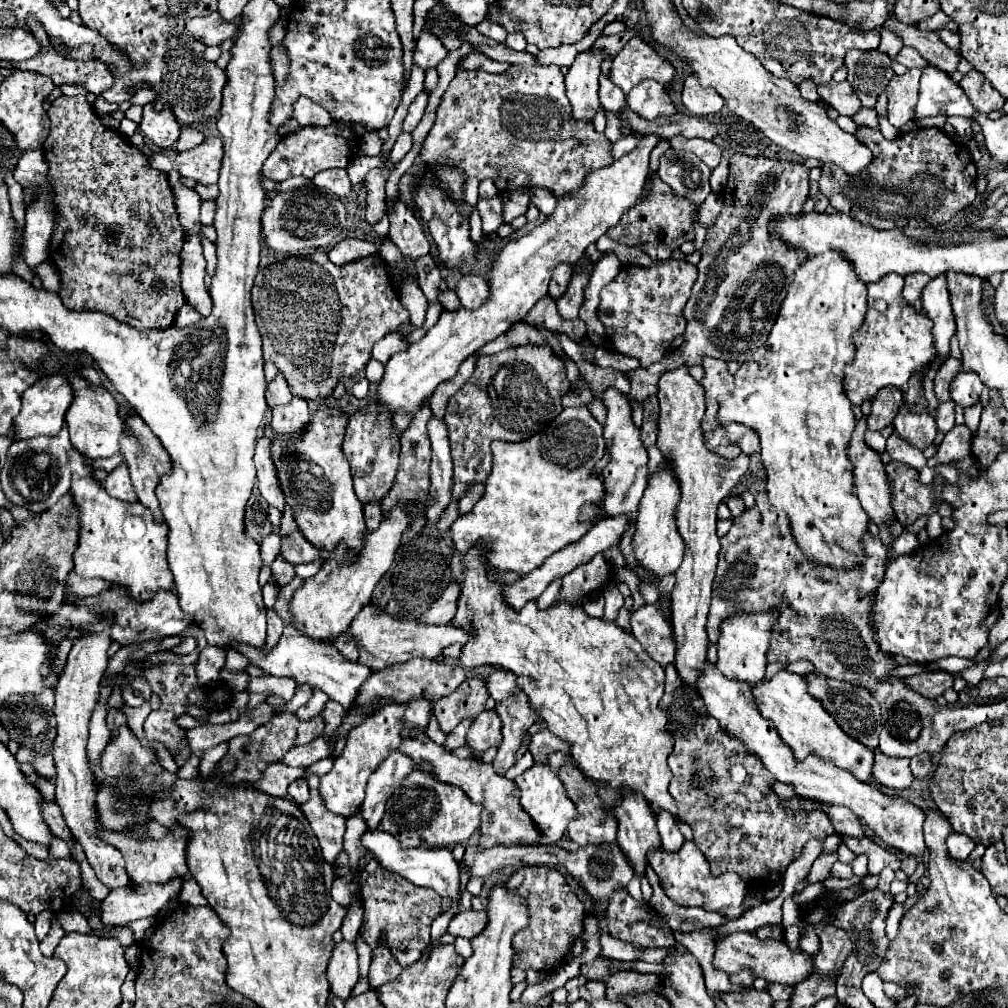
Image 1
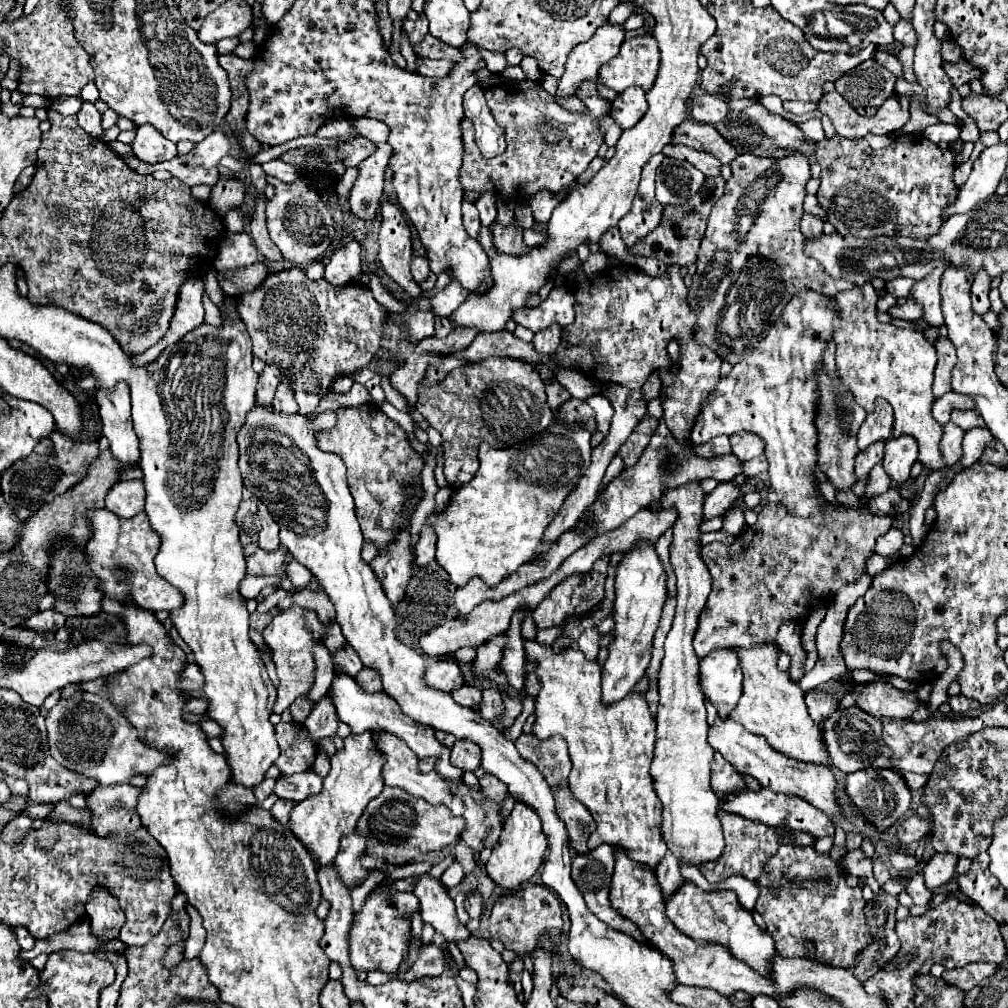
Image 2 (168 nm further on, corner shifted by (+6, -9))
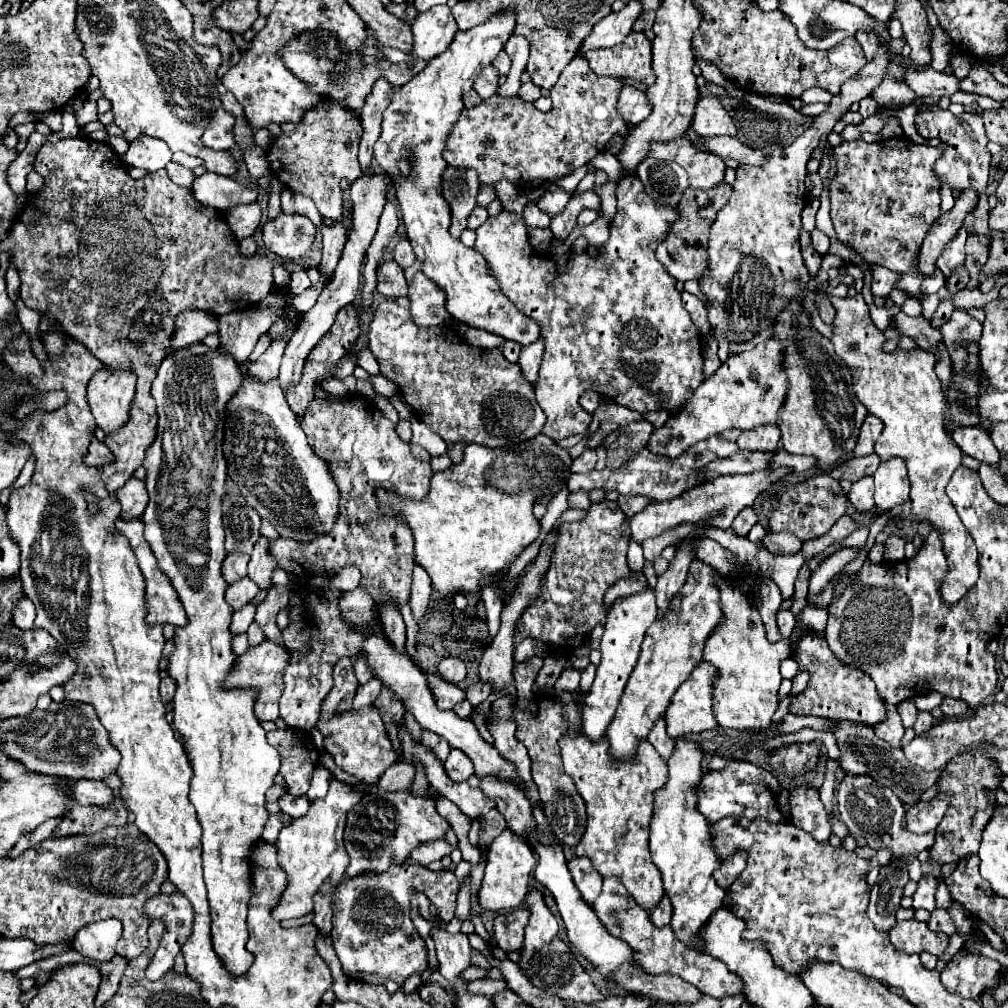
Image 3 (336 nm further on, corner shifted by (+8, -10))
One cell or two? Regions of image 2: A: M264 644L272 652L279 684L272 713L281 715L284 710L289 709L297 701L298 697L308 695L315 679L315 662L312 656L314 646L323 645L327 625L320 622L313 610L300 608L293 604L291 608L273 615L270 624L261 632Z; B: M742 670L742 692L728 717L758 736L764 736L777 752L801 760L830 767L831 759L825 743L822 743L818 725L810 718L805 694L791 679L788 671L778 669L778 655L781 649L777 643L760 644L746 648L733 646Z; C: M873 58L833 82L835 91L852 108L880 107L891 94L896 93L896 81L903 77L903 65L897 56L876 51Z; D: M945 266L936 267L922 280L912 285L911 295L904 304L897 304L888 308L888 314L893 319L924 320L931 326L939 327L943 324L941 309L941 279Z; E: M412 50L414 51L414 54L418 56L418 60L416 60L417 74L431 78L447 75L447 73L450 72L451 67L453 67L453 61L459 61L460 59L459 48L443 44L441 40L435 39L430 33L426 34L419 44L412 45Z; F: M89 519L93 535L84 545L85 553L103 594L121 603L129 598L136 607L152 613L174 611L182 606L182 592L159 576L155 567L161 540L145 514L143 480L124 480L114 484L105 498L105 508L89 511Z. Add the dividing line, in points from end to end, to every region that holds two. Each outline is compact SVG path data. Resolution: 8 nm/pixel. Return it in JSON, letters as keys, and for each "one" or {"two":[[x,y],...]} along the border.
{"A":"one","B":"one","C":{"two":[[874,60],[886,67],[898,77]]},"D":{"two":[[910,297],[913,297],[922,306],[923,319]]},"E":{"two":[[418,57],[444,58],[452,61]]},"F":{"two":[[105,508],[116,515],[126,518],[144,511]]}}

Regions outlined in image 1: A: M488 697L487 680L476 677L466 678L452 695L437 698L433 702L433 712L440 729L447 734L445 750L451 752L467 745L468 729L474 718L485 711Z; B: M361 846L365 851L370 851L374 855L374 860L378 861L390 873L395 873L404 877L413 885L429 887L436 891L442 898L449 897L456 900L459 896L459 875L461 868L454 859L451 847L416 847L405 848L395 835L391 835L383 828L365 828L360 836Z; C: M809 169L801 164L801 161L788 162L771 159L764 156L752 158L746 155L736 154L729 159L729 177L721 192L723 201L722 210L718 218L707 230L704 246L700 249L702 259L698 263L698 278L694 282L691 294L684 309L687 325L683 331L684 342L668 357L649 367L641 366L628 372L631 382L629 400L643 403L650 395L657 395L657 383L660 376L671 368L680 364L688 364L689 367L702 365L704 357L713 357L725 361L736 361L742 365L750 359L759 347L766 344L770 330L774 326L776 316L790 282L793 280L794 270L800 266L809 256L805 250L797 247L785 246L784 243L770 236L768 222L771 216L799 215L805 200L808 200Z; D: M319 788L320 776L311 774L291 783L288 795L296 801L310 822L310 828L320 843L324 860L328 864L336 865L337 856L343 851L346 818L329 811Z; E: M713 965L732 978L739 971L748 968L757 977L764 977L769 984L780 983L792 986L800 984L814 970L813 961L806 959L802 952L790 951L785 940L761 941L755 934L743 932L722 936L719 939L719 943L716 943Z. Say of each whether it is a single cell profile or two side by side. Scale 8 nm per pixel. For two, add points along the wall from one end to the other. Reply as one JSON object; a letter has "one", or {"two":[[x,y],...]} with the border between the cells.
{"A":{"two":[[473,719],[471,717],[462,718],[447,734]]},"B":"one","C":"one","D":{"two":[[306,777],[309,796],[307,801],[299,806]]},"E":"one"}

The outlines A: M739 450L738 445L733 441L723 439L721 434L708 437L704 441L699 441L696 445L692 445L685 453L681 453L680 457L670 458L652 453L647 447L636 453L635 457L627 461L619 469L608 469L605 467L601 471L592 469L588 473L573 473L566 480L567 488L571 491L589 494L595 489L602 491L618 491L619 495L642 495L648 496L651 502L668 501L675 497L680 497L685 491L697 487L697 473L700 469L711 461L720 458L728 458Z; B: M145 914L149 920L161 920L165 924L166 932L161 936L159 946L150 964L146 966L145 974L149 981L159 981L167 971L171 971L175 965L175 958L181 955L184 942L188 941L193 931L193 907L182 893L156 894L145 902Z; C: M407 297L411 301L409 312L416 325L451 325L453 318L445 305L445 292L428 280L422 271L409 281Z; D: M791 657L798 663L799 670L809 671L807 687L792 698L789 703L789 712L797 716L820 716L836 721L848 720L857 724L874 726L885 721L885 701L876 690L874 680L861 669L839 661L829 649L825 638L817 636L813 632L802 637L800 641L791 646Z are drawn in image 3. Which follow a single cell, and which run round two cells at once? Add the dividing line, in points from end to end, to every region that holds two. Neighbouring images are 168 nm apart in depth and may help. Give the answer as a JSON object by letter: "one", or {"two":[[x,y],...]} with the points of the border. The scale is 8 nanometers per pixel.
{"A":"one","B":"one","C":"one","D":"one"}

